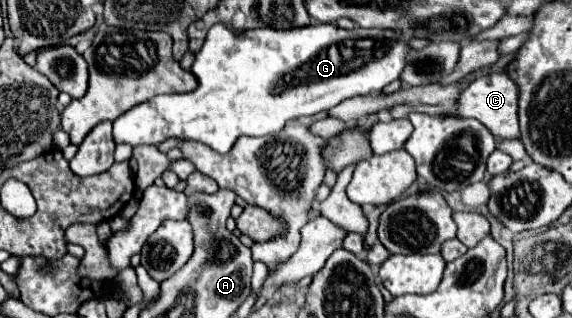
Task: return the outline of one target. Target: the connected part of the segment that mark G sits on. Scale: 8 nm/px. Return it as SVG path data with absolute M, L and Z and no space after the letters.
M332 23L308 25L302 29L276 31L270 27L234 33L224 25L214 25L208 31L202 51L196 55L192 75L198 79L198 87L180 95L158 95L138 107L126 111L114 121L114 143L160 145L166 139L200 141L218 153L228 153L240 135L272 135L282 131L286 121L316 115L336 107L340 101L378 93L382 87L400 77L406 65L406 53L410 51L400 31L388 29L340 29Z

